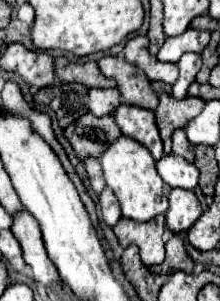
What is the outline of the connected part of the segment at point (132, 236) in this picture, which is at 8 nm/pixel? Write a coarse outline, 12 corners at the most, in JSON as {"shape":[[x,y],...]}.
{"shape":[[165,218],[113,228],[123,248],[135,244],[145,266],[165,260]]}

